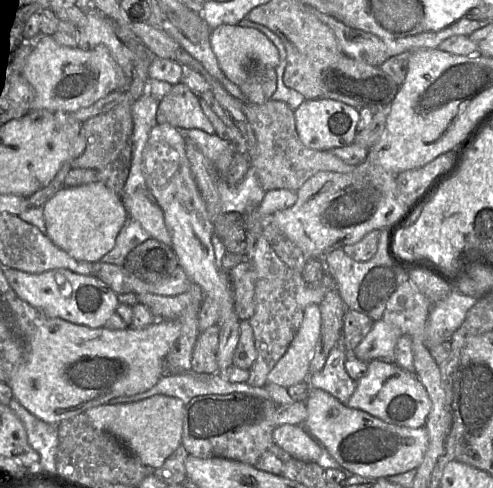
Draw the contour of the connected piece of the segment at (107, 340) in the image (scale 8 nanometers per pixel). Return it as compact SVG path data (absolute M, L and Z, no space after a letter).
M46 318L33 331L27 352L13 371L8 385L14 399L38 419L49 423L73 418L85 411L108 404L117 397L133 396L152 388L164 375L167 354L181 332L178 320L156 320L151 325L135 329L91 328L74 324L61 318Z

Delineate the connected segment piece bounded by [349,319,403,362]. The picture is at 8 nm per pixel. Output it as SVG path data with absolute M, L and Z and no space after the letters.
M384 320L374 321L372 329L349 355L364 362L373 359L394 361L394 351L401 335L398 328Z

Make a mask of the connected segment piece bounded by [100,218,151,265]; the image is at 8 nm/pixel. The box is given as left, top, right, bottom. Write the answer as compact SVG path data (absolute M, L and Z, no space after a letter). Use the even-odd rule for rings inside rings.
M128 218L120 230L113 248L100 261L123 265L129 252L149 238L151 238L150 235L142 228L139 222Z

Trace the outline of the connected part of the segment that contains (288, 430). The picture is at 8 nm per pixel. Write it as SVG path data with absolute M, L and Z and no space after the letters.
M283 424L273 431L274 443L288 452L291 457L317 462L322 453L320 443L301 425Z

